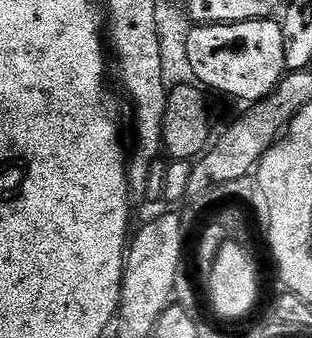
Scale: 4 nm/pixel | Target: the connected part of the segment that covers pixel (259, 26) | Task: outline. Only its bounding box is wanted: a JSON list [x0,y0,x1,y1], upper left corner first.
[187,18,287,105]

